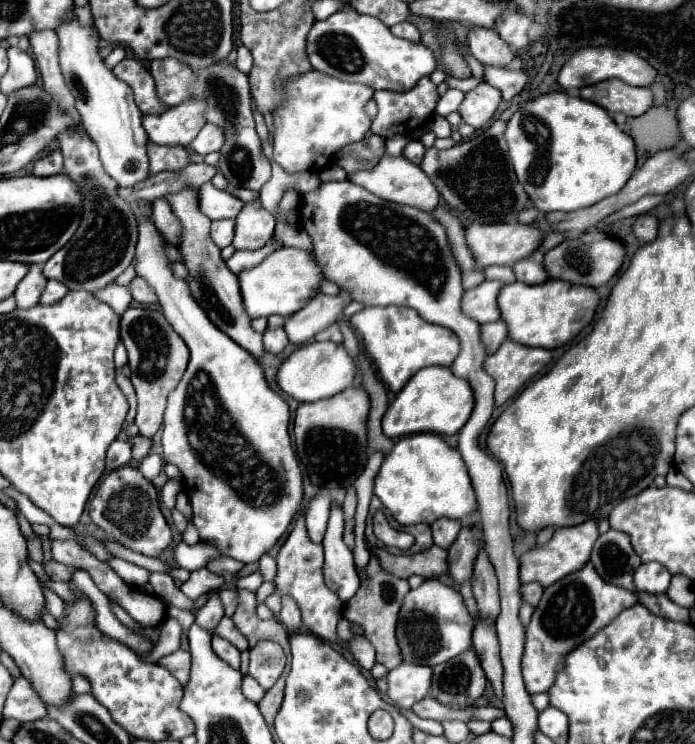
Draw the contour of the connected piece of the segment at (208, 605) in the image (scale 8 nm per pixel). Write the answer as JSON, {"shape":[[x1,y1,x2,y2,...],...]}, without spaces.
{"shape":[[208,591,208,601,200,609,196,609,194,615,196,615,196,623,200,627,212,631,224,617,224,607,218,597,218,591]]}

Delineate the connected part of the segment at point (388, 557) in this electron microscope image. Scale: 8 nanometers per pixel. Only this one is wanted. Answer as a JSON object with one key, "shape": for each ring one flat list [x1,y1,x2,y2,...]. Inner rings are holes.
{"shape":[[432,545,424,553,410,553,410,555,392,555,380,547,372,547,372,553,376,555,384,571,400,579,408,579,410,575,422,575,430,579,436,575,444,575,448,569,446,549,440,549,438,545]]}

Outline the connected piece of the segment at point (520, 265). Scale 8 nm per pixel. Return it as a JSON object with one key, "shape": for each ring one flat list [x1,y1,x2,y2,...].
{"shape":[[534,257,514,263,514,273,518,281,528,283,528,285,538,285,538,283,548,281,548,273,544,273,544,265]]}

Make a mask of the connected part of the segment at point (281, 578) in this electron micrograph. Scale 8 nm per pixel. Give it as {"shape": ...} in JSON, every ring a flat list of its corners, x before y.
{"shape":[[300,515,294,521,294,527,292,527,288,539,284,541,284,545,280,547,276,561,278,561,278,575,274,579,276,593,278,595,292,595,296,599,296,603,302,611,304,627,308,631,312,631,314,635,318,635,324,641,340,643,336,637,336,623,342,617,342,613,340,613,342,603,336,597,336,593,324,585,324,579,322,579,324,551,322,551,322,545,316,545,310,541,310,537,306,533,306,525,304,525,304,515]]}

